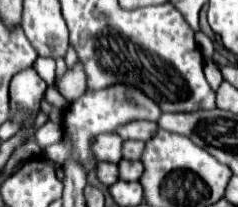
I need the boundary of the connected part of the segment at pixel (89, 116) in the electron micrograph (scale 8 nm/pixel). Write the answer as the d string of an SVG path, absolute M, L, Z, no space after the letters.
M117 84L117 86L109 86L105 90L87 92L65 110L63 130L69 132L69 140L59 140L57 144L45 148L43 152L51 160L55 160L57 164L63 164L69 156L75 156L77 160L83 162L85 170L95 170L95 160L93 160L93 154L89 150L93 136L103 134L103 132L115 132L117 126L121 126L125 122L131 122L131 120L153 120L153 122L157 122L159 116L161 116L159 106L153 100L149 100L145 94L141 94L137 88L133 88L133 86Z

